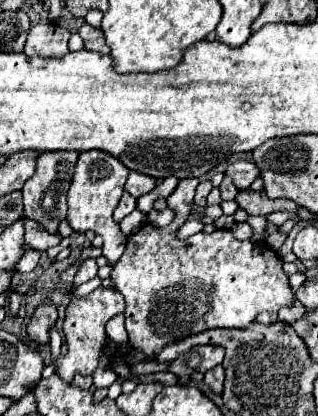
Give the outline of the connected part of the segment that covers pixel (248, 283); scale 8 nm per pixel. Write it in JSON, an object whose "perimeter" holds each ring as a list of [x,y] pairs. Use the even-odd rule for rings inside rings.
{"perimeter":[[[185,178],[175,192],[167,198],[167,206],[175,212],[175,218],[165,228],[143,224],[129,234],[125,254],[119,258],[111,272],[115,290],[125,298],[125,328],[133,350],[141,350],[147,358],[155,358],[167,344],[179,342],[187,336],[199,334],[209,328],[247,328],[255,316],[263,310],[277,312],[281,306],[293,304],[295,294],[283,272],[281,258],[271,252],[269,246],[251,240],[237,240],[229,230],[215,230],[211,234],[199,232],[187,240],[177,240],[175,232],[192,213],[197,178]]]}

